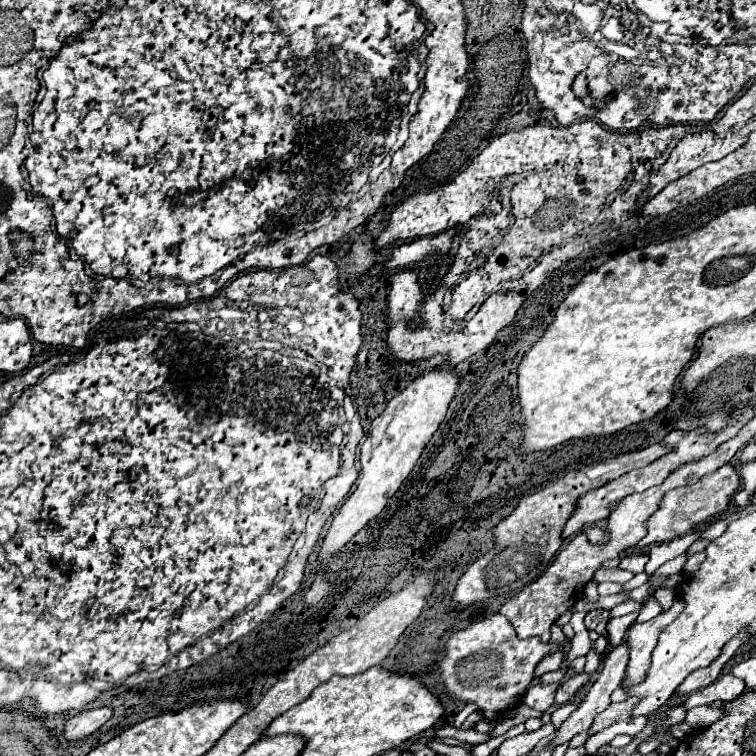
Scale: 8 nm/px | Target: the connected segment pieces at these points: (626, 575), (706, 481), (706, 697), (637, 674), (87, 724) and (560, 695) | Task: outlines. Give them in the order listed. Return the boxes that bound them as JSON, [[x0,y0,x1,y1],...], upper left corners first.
[[593,567,634,584],[638,464,740,548],[684,674,744,708],[620,600,684,690],[64,706,112,740],[556,674,590,704]]

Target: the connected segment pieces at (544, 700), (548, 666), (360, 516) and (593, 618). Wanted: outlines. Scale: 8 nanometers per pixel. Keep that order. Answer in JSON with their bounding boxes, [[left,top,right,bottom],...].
[[524,682,560,712],[538,651,564,674],[320,368,460,562],[584,609,609,635]]

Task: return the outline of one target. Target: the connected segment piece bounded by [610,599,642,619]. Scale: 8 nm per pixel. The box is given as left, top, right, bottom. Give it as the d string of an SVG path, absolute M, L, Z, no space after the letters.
M629 599L625 602L622 602L616 605L610 610L610 618L620 617L626 614L629 614L634 611L639 611L642 608L641 602L636 602L632 599Z

